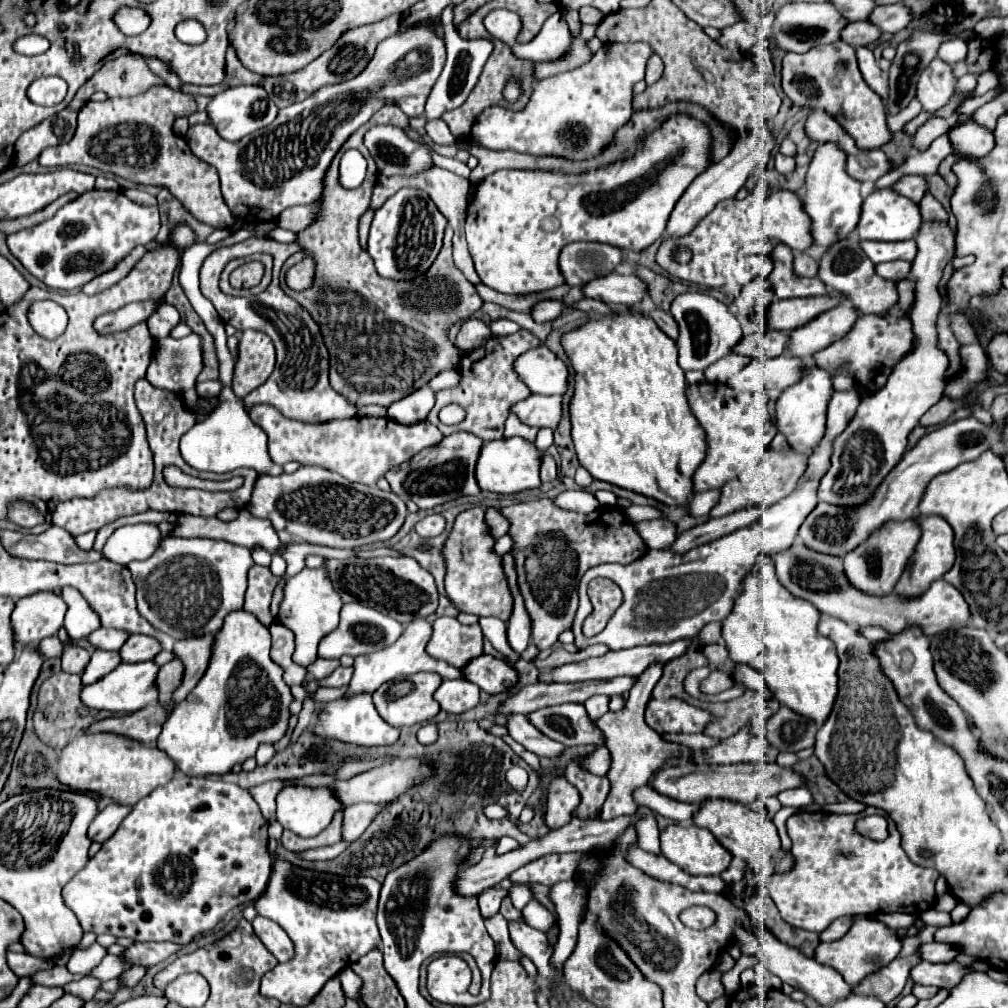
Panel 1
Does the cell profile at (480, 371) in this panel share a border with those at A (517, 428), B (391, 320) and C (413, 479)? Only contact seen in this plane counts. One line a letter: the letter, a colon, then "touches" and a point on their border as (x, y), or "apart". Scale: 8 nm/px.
A: touches (503, 424)
B: touches (459, 361)
C: touches (466, 431)

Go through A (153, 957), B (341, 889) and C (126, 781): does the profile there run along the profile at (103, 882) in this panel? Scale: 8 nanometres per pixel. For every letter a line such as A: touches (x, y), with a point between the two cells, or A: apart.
A: touches (158, 941)
B: touches (270, 869)
C: touches (156, 787)

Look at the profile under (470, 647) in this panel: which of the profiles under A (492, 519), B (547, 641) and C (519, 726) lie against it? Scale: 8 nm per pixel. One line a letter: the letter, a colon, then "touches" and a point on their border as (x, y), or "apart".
A: apart
B: apart
C: apart

